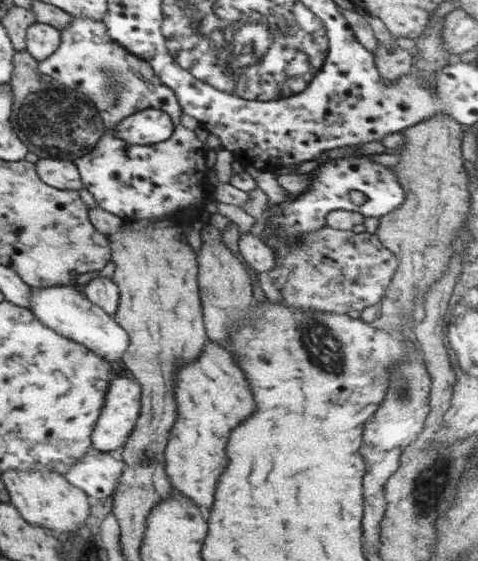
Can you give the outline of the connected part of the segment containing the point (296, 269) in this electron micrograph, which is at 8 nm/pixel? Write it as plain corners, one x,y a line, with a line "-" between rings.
326,225
314,230
312,234
299,234
296,249
285,245
281,238
276,237
268,237
266,244
274,251
276,266
270,272
257,274
259,285
271,301
282,303
284,300
284,304
299,311
340,314
352,310
362,312
368,306
381,301
398,267
396,256
389,252
376,234
368,232
356,234
351,230
336,230

